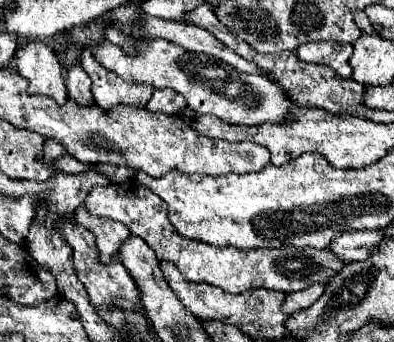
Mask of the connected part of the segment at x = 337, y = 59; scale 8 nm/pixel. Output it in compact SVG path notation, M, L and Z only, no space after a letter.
M314 41L314 43L302 43L298 47L298 57L302 61L308 61L308 63L326 63L342 79L350 79L352 77L350 55L352 55L352 45L350 43Z

